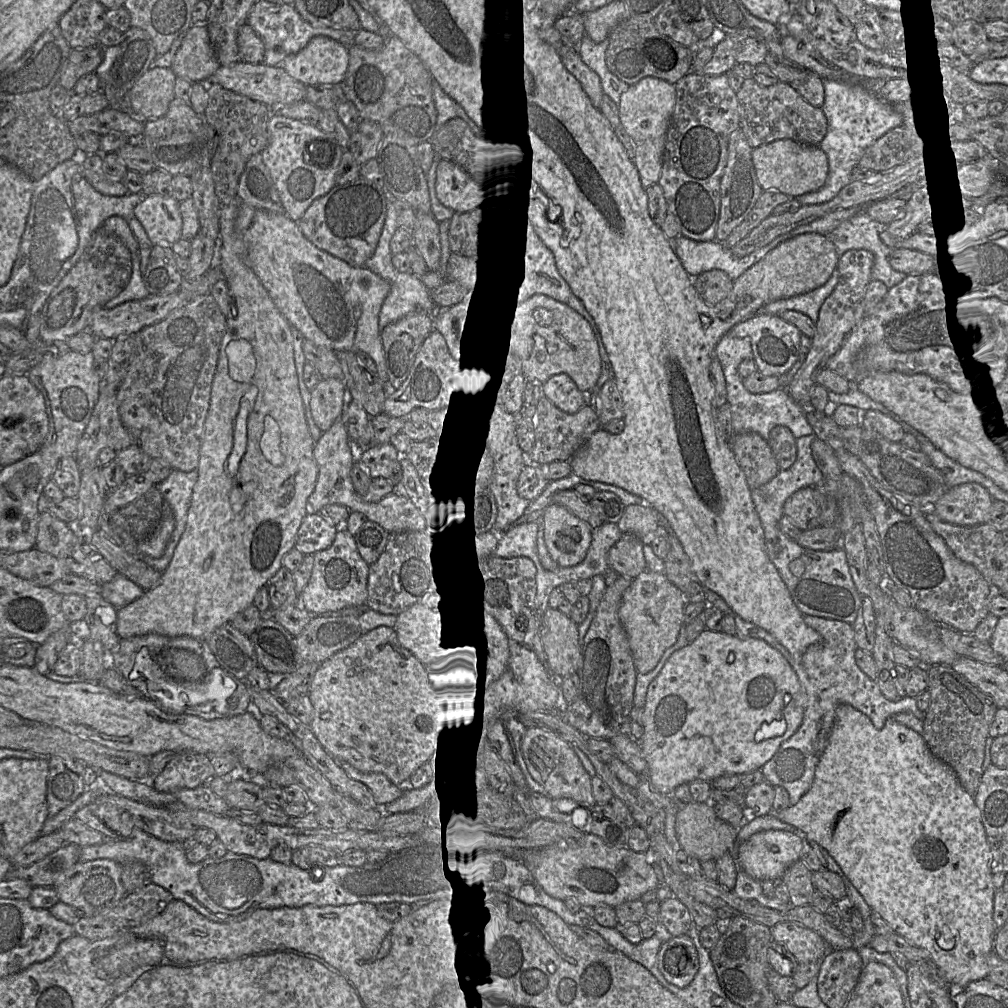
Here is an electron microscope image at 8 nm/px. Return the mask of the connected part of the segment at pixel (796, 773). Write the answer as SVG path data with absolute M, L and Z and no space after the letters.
M735 615L734 620L735 635L738 638L742 640L761 639L784 656L795 671L807 696L807 707L801 726L794 735L781 744L775 755L761 768L764 782L787 790L790 806L796 805L808 793L817 778L818 767L829 742L835 721L835 711L839 705L848 704L856 707L859 713L868 718L879 730L885 726L888 718L901 712L909 712L924 721L926 714L918 708L915 698L904 697L899 701L888 700L878 683L870 679L857 665L855 653L858 646L853 625L838 620L804 615L805 623L820 634L822 641L811 645L800 658L794 659L790 652L763 628L745 621L738 615Z

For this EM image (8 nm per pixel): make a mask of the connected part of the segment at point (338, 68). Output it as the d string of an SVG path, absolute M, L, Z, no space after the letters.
M318 35L299 52L286 56L280 66L307 86L341 85L348 65L348 47L330 37Z

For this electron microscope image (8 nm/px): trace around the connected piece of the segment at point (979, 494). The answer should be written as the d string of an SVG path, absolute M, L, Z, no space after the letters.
M977 483L949 488L931 511L940 520L958 526L986 524L994 498Z

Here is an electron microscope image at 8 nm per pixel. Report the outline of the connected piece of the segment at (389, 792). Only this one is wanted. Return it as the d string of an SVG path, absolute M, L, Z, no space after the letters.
M347 762L337 763L350 778L362 782L369 788L377 807L383 807L385 804L396 800L404 791L404 787L394 784L381 772L361 771Z

